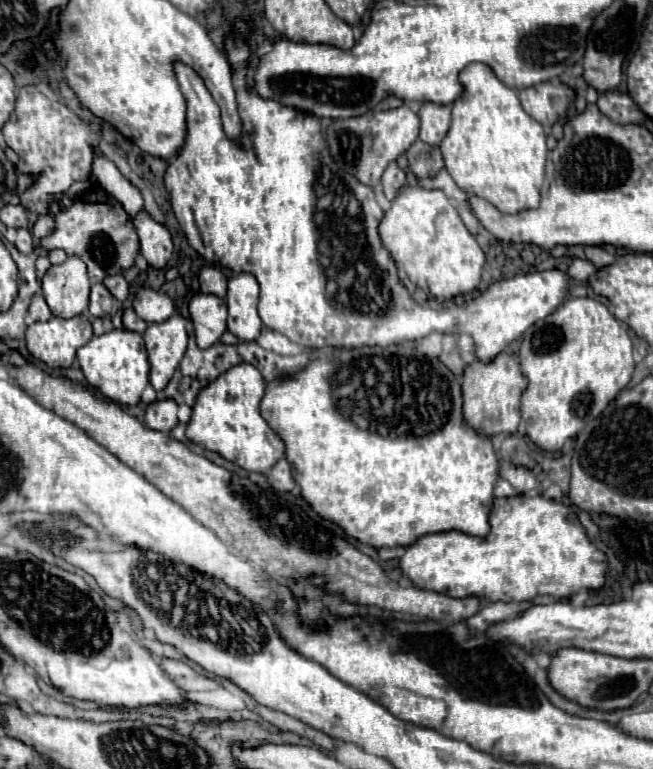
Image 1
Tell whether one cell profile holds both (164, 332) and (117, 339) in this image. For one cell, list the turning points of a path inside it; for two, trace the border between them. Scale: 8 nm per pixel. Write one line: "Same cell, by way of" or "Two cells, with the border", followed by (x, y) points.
Two cells, with the border (142, 333), (147, 352), (147, 359), (149, 362), (149, 383)

